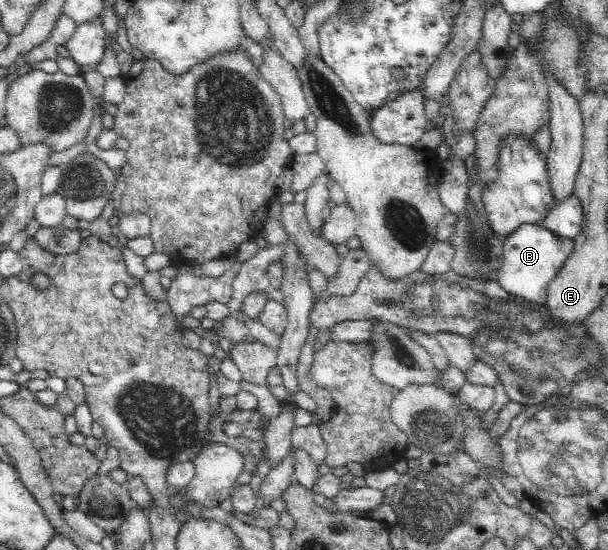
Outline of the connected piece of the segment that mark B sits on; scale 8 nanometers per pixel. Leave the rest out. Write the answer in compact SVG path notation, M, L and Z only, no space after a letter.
M520 225L504 239L496 280L507 293L545 306L548 285L559 273L573 248L574 241L571 238L559 237L543 225Z

